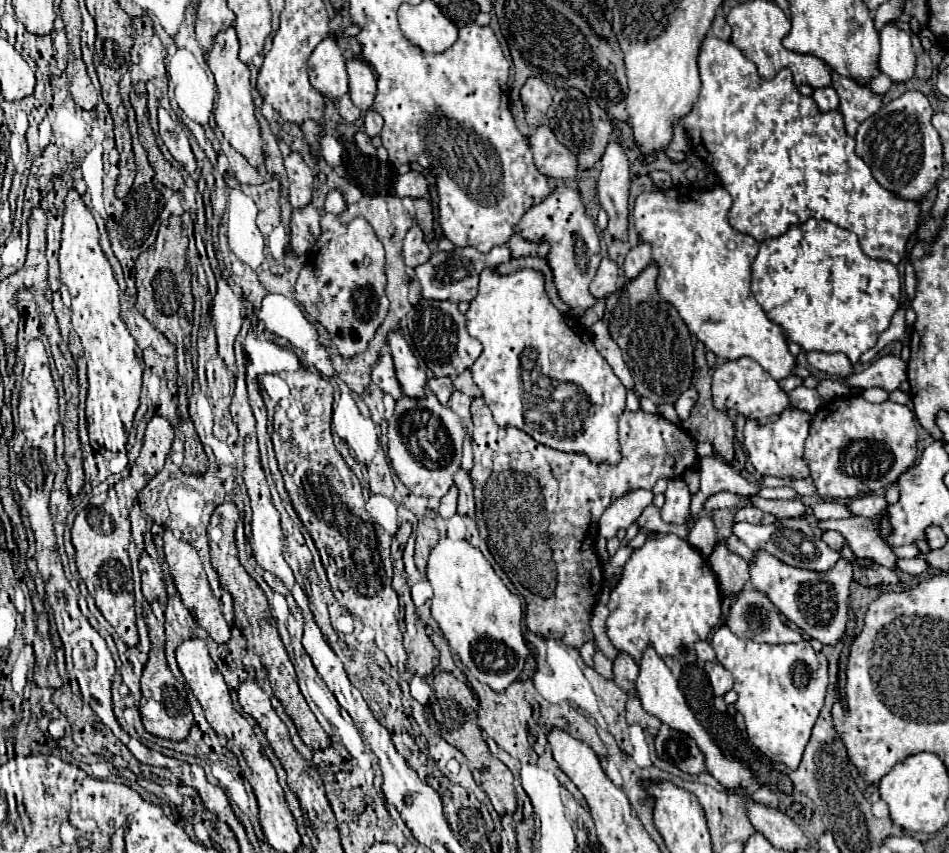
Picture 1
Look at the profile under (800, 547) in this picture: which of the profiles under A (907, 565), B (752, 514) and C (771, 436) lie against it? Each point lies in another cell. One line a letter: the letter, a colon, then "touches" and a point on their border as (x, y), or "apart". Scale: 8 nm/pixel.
A: apart
B: touches (755, 523)
C: apart

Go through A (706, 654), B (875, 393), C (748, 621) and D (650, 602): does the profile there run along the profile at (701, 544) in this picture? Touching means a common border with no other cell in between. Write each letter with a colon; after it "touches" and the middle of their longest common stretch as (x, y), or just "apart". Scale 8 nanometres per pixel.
A: apart
B: apart
C: apart
D: touches (695, 549)

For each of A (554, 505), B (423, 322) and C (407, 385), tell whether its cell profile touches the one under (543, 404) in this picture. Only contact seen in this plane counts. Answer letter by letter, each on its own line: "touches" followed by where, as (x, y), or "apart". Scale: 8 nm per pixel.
A: touches (555, 448)
B: touches (475, 338)
C: apart

